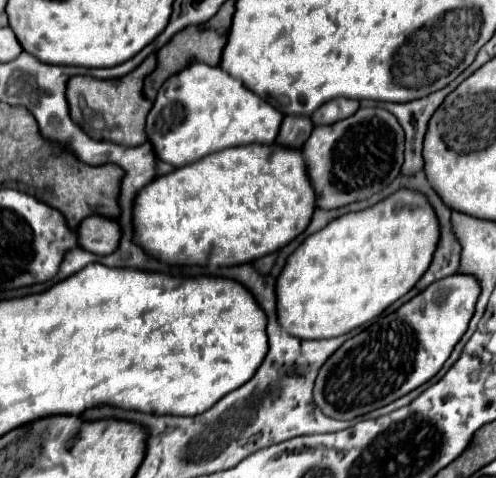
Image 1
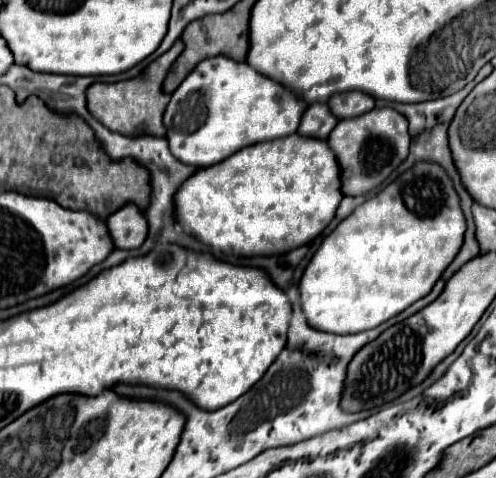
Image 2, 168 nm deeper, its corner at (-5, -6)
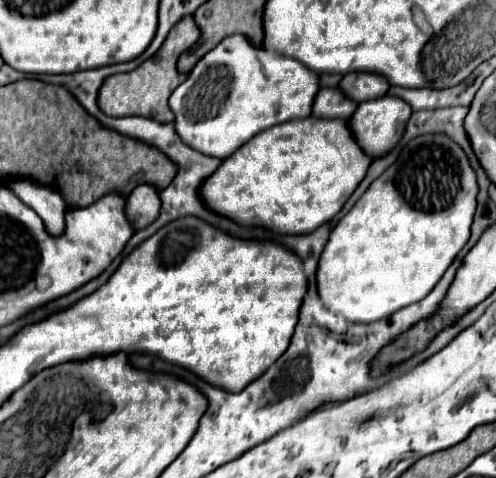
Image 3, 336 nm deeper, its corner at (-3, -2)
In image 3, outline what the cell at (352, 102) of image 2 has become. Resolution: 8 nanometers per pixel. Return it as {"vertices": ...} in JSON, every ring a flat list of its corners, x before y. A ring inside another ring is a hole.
{"vertices":[[346,73,340,81,340,89,354,101,362,103,368,99,376,99,380,95,386,95,390,85,384,75,378,73]]}

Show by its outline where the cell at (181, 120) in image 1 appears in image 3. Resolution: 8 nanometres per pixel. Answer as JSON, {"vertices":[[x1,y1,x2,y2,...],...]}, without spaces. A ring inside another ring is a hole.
{"vertices":[[230,35,196,63,188,79,172,93,170,107,176,115,176,131,184,143,204,155,226,159,260,131,284,121,308,117,312,113,312,103,318,89,318,73,302,65,298,59,254,47,246,35]]}

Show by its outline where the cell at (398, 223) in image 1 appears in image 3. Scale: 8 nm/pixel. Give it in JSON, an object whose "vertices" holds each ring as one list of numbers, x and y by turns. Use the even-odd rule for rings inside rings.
{"vertices":[[436,133,436,135,420,135,412,141,406,143,406,147,402,149,402,153,398,155,398,159,376,179,372,181,372,185,366,189,366,193,356,201,356,205,350,209,350,213,346,213,338,225,332,229,330,239,324,247,324,253,320,257,320,265,318,265,318,291,320,297,324,299,324,305,330,311,336,311,338,315,344,315,346,319,352,321,360,321,360,323,368,323,368,321,376,321,382,319,384,315,390,315,392,311,398,311,400,307,406,307,408,303,420,301,424,295,428,295,428,291,432,291,432,287,442,279,444,271,450,267,450,263,454,261,454,257,460,253,460,249,466,245,466,241,470,239,470,225,476,213,476,195,478,195,478,181,476,181,476,171,472,169,464,149,454,143,448,135,444,133]]}

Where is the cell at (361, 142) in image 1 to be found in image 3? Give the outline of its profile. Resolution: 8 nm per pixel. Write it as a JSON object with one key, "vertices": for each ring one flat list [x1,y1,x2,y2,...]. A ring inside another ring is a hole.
{"vertices":[[384,95,378,99,370,99,358,105,356,115,350,117,350,129,356,137,356,141,362,145,362,149,372,157,380,157,386,155,390,149,396,147,396,143,402,139,406,123,412,115,412,107,408,107,408,103,404,103,400,97,392,97,392,95]]}

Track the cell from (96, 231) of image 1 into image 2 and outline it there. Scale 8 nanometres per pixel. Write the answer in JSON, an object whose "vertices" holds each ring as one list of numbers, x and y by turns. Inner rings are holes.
{"vertices":[[122,207,122,211,116,211,106,219,108,235,114,243,114,249,138,249,146,239,146,219,138,211,138,207]]}

